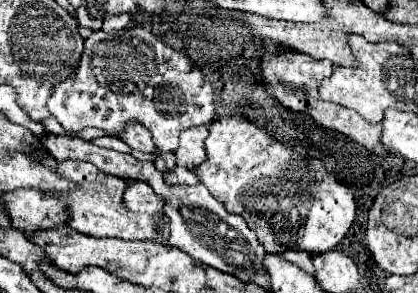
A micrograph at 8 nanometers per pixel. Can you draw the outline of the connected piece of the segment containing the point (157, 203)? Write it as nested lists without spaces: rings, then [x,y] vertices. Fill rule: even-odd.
[[[126,179],[126,191],[124,191],[122,203],[124,203],[126,211],[150,215],[158,227],[162,227],[166,223],[164,197],[156,195],[154,189],[150,187],[150,183],[146,183],[146,181]]]

